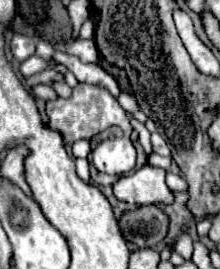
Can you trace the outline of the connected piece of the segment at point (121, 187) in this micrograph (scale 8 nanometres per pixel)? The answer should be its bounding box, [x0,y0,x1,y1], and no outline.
[113,164,173,206]

